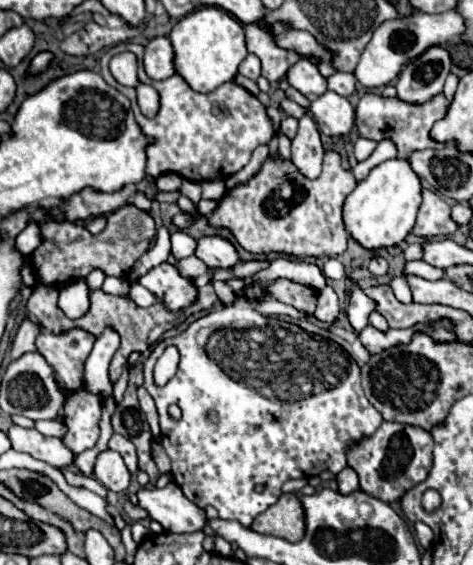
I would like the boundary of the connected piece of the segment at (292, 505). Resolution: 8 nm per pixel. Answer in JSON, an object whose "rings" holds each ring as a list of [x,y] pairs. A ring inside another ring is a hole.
{"rings":[[[283,494],[275,506],[269,506],[259,518],[255,518],[251,528],[261,534],[299,542],[305,536],[305,510],[299,496]]]}

